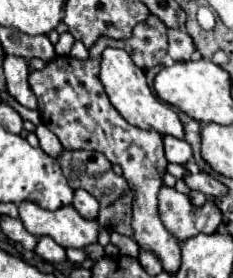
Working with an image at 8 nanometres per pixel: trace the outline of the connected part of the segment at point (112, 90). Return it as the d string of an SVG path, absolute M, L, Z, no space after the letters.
M106 48L102 52L102 64L100 64L100 74L98 74L106 96L110 98L112 106L136 128L142 130L158 130L162 134L170 134L176 138L184 138L184 126L178 118L178 114L172 110L172 106L164 104L160 98L156 98L156 94L150 90L144 70L140 70L130 54L126 50L120 48Z

